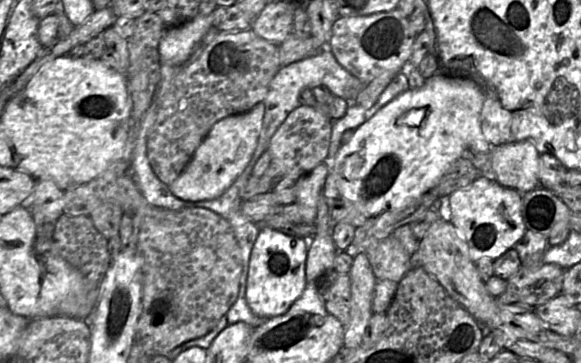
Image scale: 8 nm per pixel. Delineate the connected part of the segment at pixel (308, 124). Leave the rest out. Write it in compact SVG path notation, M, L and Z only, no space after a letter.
M300 104L289 113L268 144L266 150L271 156L271 164L277 165L286 177L298 180L327 161L332 122L333 120L319 109Z

